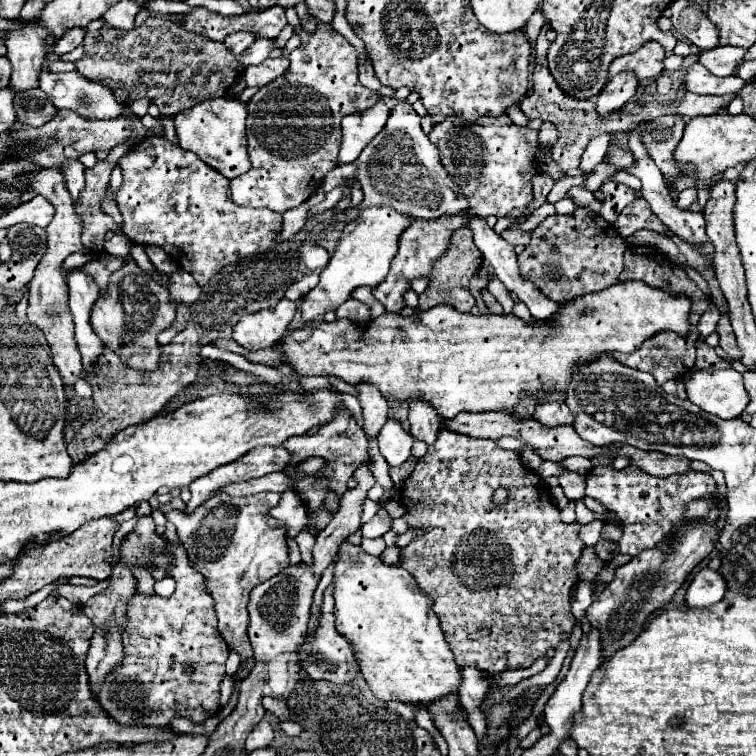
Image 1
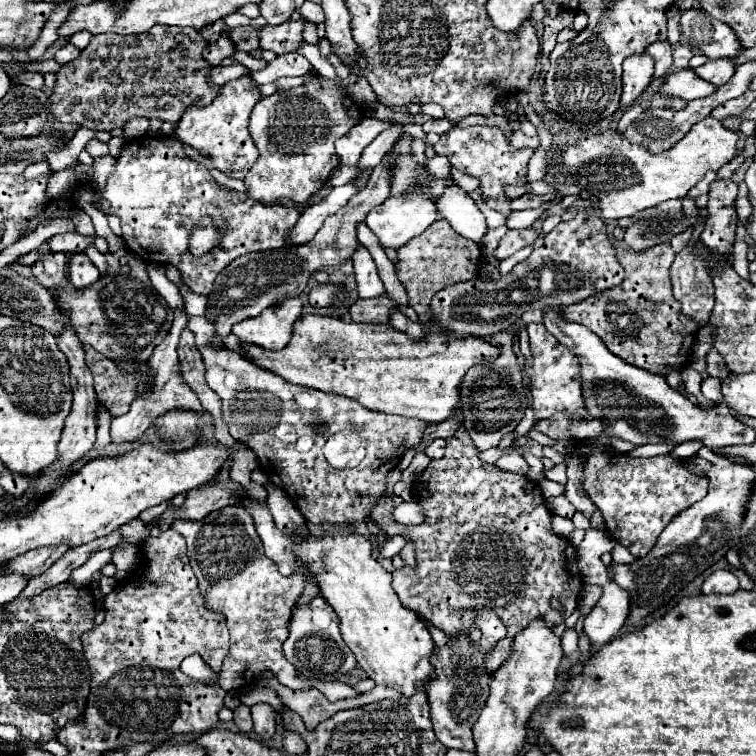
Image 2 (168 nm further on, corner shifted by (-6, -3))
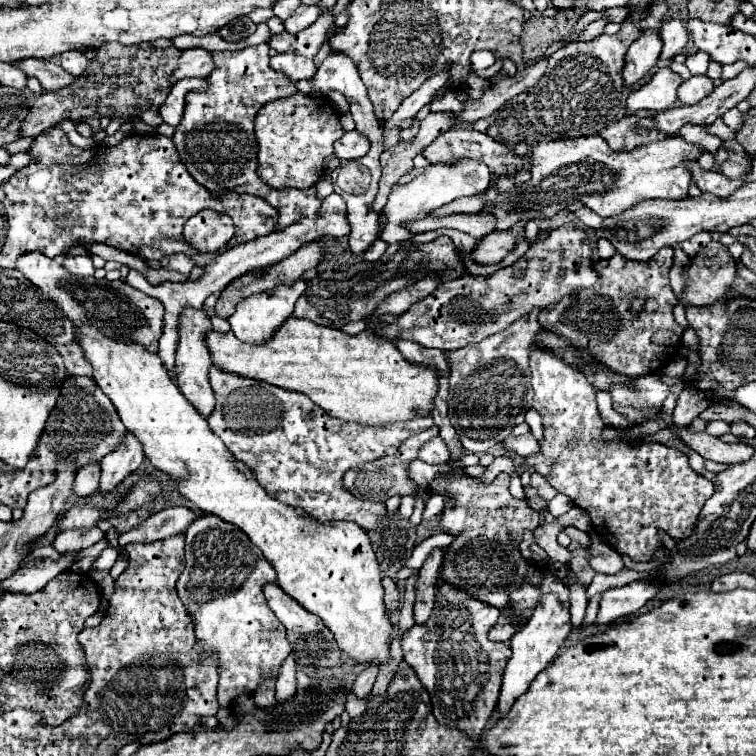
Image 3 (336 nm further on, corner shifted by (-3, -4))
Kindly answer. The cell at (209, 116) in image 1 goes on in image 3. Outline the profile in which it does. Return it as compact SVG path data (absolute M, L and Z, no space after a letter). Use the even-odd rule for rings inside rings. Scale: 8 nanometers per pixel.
M258 44L248 46L238 52L214 52L216 68L208 76L210 88L208 92L190 92L186 96L186 110L182 122L176 126L172 142L180 154L180 160L186 164L188 172L208 190L232 190L232 192L248 192L262 196L268 204L272 204L280 218L276 230L282 230L296 220L308 216L316 218L320 200L316 198L316 188L308 190L270 190L264 186L256 174L256 136L254 136L254 116L258 110L284 96L292 96L296 92L294 84L284 76L270 68L270 46Z

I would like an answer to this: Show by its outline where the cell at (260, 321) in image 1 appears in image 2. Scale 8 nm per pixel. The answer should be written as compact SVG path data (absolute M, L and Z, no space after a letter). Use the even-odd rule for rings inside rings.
M287 297L265 309L261 315L233 325L233 333L243 341L277 351L287 345L293 333L293 323L301 317L301 307L303 303L299 297Z

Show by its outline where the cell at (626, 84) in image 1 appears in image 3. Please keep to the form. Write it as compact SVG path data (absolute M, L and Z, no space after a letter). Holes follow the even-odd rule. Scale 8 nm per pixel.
M646 30L638 38L638 42L634 42L628 48L626 64L624 64L624 70L622 70L624 84L626 86L636 84L650 68L654 68L656 62L658 62L660 50L662 50L662 42L660 42L658 32L656 30Z

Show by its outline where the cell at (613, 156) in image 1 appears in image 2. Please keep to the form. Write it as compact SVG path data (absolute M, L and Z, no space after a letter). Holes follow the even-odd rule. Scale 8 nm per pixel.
M715 117L695 123L679 143L663 153L649 153L647 147L625 141L617 131L603 131L581 137L575 145L561 145L559 165L565 167L563 175L573 177L569 183L577 183L581 191L599 201L603 219L621 219L657 207L667 199L683 199L707 171L717 171L735 157L737 139L737 133L725 129Z

